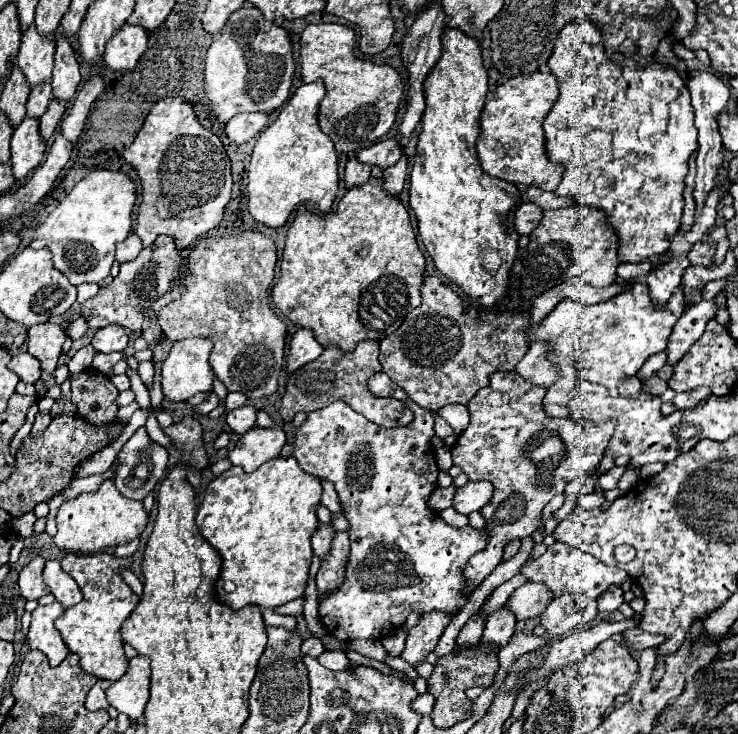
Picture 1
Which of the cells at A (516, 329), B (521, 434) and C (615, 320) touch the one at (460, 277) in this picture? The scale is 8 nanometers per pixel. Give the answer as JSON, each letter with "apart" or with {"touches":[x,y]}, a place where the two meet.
{"A":{"touches":[479,304]},"B":"apart","C":"apart"}

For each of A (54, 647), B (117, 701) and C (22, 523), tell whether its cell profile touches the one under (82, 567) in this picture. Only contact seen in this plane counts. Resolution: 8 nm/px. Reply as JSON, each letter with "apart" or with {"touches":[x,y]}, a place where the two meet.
{"A":{"touches":[59,631]},"B":{"touches":[124,673]},"C":"apart"}

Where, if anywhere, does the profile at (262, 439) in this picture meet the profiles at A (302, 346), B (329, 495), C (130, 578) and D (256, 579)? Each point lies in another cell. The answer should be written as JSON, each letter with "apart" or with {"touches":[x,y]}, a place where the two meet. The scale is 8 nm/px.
{"A":"apart","B":"apart","C":"apart","D":{"touches":[258,467]}}

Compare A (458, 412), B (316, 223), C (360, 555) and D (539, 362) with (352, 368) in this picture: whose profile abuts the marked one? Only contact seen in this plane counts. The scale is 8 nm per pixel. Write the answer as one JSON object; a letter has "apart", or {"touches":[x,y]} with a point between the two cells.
{"A":"apart","B":{"touches":[352,349]},"C":{"touches":[376,396]},"D":"apart"}

